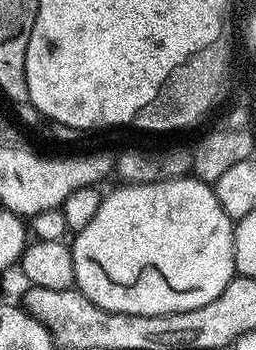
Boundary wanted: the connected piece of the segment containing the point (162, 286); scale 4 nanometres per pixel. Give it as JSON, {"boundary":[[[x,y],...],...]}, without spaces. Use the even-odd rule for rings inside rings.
{"boundary":[[[196,176],[179,177],[169,181],[154,181],[145,185],[134,185],[124,183],[112,194],[105,196],[101,200],[98,212],[94,214],[94,219],[86,223],[70,241],[72,258],[74,259],[74,275],[76,276],[75,288],[85,293],[94,304],[111,313],[125,313],[126,315],[170,315],[171,313],[181,313],[182,311],[194,311],[198,307],[206,307],[210,299],[218,299],[233,277],[237,276],[236,260],[234,259],[234,222],[232,218],[222,211],[222,203],[218,203],[215,188],[207,181],[200,181]]]}

